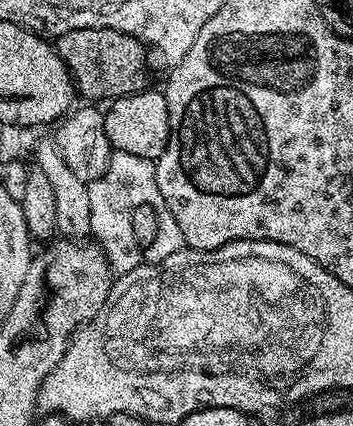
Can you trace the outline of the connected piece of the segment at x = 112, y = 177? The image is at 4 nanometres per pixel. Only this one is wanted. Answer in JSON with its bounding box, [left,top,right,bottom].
[88,152,162,277]

